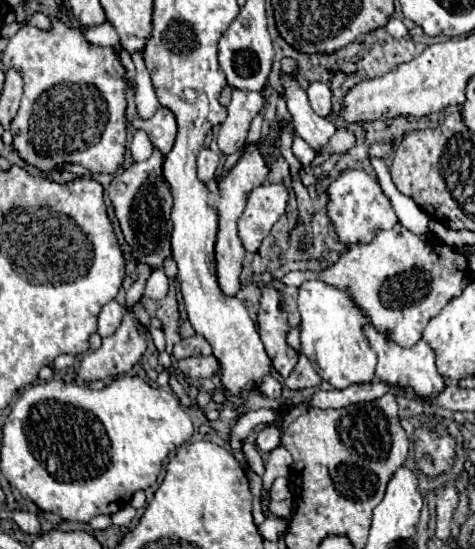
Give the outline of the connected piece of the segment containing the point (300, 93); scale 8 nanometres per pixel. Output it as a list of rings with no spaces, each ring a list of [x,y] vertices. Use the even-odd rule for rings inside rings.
[[[290,58],[282,60],[282,84],[286,90],[286,102],[288,110],[292,114],[294,130],[300,138],[304,138],[314,152],[322,152],[324,146],[330,142],[330,138],[336,132],[336,126],[332,120],[326,120],[318,116],[306,98],[306,92],[298,86],[296,78],[288,78],[296,70],[296,64]]]

